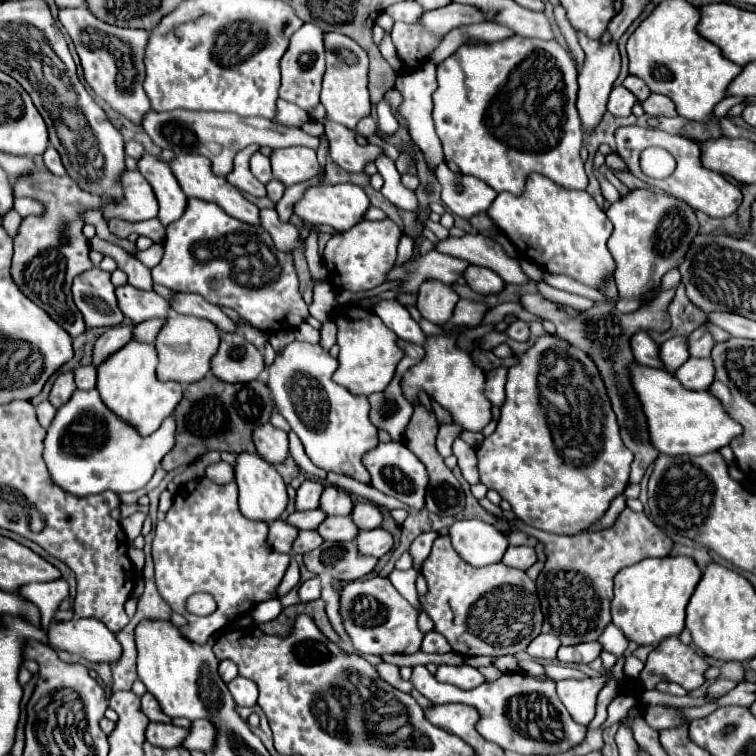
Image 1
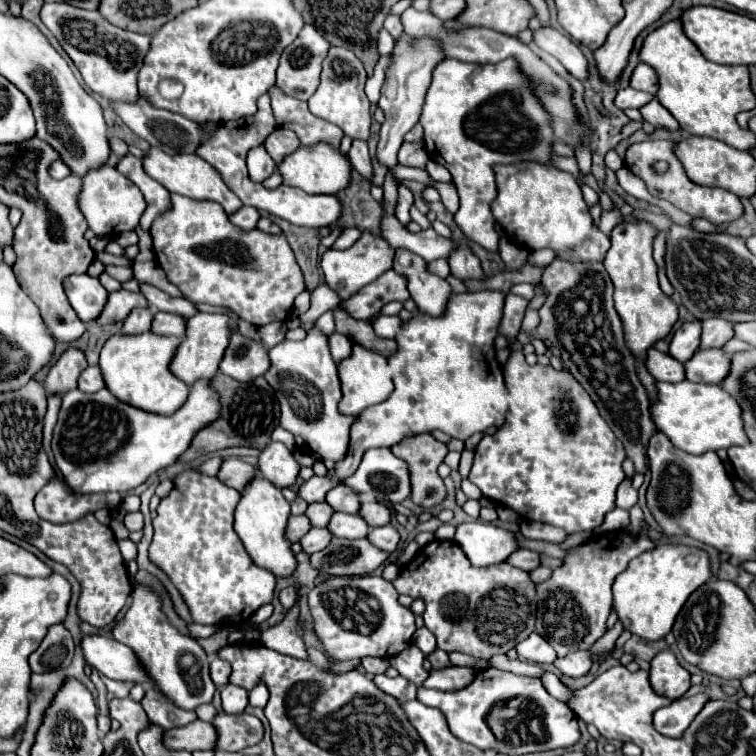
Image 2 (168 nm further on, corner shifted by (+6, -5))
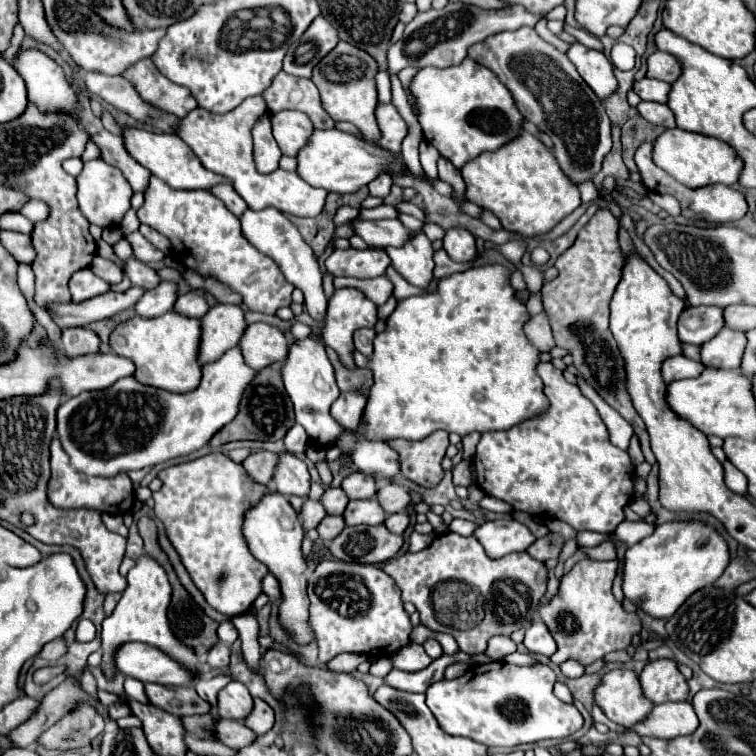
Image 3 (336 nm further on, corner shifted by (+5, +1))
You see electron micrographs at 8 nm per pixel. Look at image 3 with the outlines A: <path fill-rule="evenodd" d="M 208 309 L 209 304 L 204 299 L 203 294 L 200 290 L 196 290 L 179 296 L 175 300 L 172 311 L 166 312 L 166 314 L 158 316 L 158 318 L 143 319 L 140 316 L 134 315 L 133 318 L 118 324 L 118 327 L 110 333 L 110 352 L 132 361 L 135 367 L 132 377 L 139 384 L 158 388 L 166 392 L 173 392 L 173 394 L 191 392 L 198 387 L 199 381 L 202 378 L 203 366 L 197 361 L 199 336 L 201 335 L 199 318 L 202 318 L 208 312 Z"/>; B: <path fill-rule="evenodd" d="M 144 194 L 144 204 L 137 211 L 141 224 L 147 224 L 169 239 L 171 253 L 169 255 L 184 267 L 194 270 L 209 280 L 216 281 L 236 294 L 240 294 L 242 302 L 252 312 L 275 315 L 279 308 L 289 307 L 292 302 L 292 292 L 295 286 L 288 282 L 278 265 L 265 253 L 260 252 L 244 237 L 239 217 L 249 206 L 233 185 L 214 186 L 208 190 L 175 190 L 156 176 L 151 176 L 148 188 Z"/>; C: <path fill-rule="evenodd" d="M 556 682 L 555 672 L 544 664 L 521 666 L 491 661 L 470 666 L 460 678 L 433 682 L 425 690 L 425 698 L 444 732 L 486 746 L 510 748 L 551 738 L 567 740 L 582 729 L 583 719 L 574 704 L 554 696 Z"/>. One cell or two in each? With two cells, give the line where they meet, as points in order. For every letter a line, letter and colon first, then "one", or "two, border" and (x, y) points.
A: two, border (171, 312), (176, 311), (182, 315), (198, 319)
B: two, border (208, 191), (217, 196), (224, 206), (238, 217)
C: one

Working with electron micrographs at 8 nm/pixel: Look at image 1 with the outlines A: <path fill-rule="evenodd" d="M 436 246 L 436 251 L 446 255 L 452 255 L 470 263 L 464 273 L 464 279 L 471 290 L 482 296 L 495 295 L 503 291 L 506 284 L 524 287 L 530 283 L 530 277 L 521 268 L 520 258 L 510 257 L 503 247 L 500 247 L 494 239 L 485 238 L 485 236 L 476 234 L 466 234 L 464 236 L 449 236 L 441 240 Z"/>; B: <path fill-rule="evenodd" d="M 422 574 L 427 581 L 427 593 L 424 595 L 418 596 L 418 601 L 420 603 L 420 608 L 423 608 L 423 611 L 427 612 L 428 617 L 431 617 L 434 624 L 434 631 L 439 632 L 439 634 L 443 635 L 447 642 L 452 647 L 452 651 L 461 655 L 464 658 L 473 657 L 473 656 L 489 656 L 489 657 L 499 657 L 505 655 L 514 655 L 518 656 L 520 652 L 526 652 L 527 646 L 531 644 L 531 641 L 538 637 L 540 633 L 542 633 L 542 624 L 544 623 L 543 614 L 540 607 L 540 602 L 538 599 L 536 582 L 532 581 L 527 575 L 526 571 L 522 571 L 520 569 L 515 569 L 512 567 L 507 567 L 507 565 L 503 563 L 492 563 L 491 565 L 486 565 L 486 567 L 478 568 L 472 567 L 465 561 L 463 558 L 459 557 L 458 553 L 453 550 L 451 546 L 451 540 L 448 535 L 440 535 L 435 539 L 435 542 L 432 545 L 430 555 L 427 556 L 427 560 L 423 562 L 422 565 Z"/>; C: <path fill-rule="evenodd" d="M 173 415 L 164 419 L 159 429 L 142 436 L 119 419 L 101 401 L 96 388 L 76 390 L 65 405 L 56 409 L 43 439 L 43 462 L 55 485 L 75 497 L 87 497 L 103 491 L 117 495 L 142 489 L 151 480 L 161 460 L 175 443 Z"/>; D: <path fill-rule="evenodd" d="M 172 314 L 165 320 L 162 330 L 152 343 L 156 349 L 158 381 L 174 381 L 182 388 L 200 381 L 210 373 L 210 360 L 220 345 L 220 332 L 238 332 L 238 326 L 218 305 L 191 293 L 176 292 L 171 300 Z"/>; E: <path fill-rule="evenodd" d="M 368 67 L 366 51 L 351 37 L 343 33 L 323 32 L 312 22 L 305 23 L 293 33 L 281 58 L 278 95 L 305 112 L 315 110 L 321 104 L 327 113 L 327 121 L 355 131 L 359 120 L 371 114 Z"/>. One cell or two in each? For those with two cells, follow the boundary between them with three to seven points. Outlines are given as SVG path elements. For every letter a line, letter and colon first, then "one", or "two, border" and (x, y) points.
A: two, border (470, 265), (475, 264), (490, 268), (505, 284)
B: one
C: one
D: two, border (172, 312), (176, 311), (181, 314), (210, 320), (219, 332)
E: two, border (324, 32), (325, 69), (319, 92), (320, 103)

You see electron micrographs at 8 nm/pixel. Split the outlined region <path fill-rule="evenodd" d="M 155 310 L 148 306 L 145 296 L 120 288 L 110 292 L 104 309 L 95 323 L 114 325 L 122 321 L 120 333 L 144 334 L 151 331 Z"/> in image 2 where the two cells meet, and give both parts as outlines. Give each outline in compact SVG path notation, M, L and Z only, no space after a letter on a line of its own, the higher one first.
M120 288L116 292L110 292L104 309L97 317L95 323L103 325L114 325L129 317L133 309L140 309L148 306L145 296L140 293L131 292Z
M149 306L133 309L129 317L123 321L120 333L135 335L150 332L154 313L155 310Z

